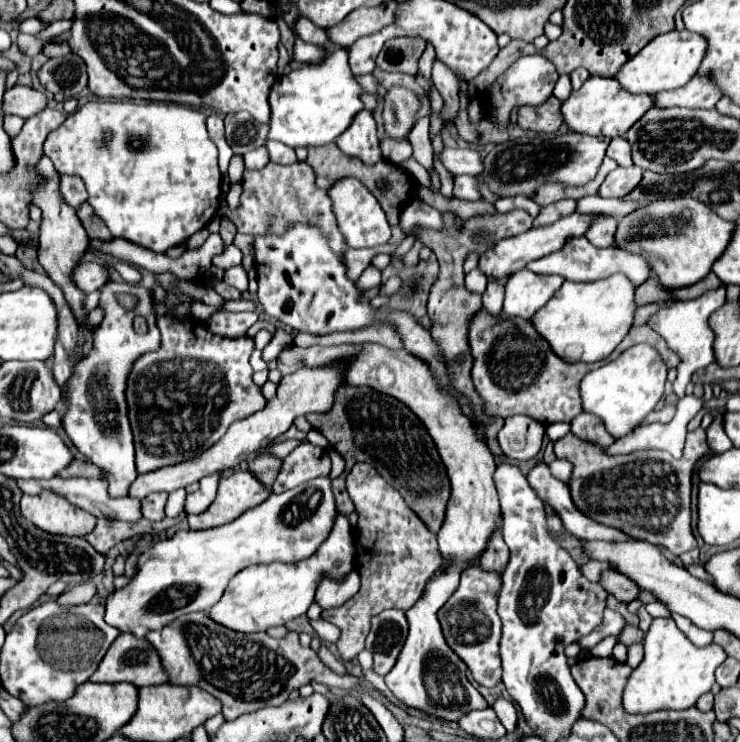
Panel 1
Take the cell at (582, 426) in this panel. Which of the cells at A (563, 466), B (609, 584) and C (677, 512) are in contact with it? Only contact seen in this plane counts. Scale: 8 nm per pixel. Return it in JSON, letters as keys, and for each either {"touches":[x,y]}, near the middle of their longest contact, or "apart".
{"A":"apart","B":"apart","C":{"touches":[585,440]}}

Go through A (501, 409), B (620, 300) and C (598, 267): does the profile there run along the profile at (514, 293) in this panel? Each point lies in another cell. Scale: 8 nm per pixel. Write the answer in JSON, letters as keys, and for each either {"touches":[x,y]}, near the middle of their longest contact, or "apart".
{"A":{"touches":[515,316]},"B":{"touches":[547,300]},"C":{"touches":[544,274]}}

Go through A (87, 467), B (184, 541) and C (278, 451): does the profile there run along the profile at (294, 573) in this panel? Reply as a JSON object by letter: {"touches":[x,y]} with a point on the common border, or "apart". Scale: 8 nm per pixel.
{"A":"apart","B":{"touches":[273,562]},"C":"apart"}

